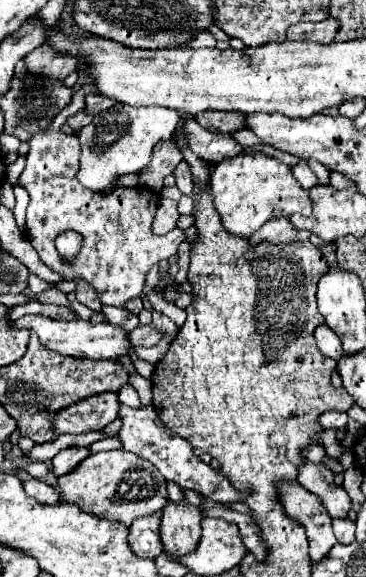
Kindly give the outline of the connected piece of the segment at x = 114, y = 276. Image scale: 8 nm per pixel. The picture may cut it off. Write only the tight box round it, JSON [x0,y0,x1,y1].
[17,131,185,307]

